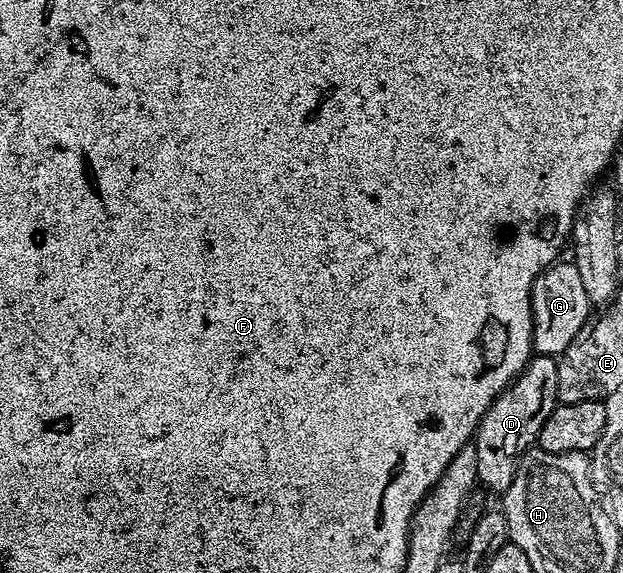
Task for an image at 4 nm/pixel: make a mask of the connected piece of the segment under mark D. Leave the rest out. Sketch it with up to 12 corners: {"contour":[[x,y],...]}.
{"contour":[[535,354],[484,412],[473,470],[507,490],[559,402],[552,355]]}

